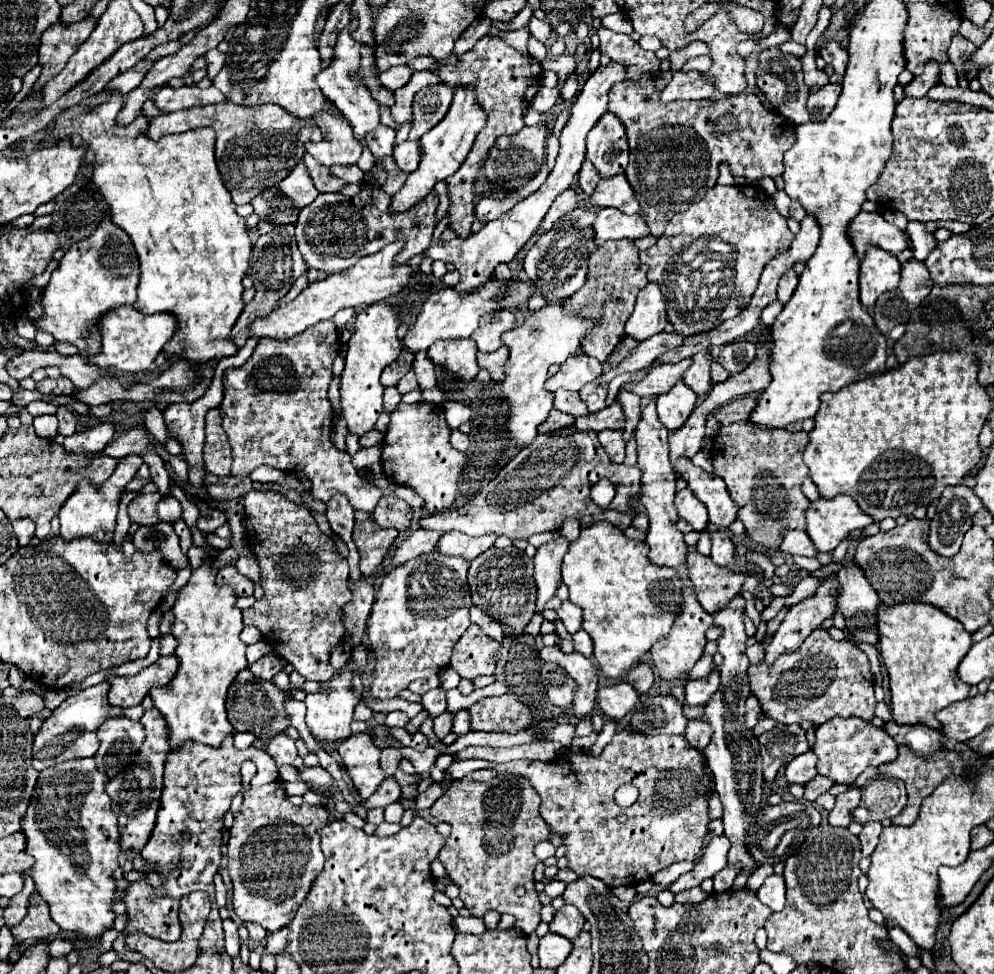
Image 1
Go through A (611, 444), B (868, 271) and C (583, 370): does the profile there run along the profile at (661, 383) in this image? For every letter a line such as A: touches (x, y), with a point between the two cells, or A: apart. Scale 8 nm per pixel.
A: apart
B: apart
C: apart

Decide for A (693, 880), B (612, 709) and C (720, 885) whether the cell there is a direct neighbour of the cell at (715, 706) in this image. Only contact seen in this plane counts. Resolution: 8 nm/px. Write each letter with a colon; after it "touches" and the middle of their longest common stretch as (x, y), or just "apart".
A: touches (729, 847)
B: apart
C: touches (735, 864)

